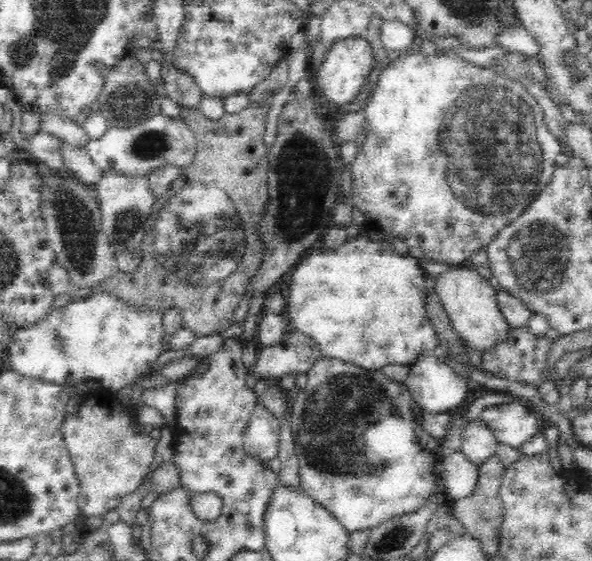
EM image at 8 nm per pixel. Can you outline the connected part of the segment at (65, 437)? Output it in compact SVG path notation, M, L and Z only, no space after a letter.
M111 404L111 406L79 406L77 412L65 412L59 418L59 436L67 450L71 466L77 475L79 492L77 506L80 516L103 517L113 509L118 501L126 494L135 491L147 476L151 462L155 460L156 440L143 433L141 426L136 424L129 410L125 412L125 405Z

